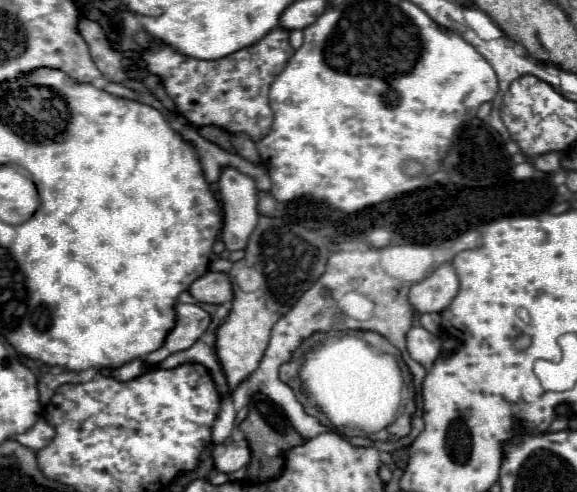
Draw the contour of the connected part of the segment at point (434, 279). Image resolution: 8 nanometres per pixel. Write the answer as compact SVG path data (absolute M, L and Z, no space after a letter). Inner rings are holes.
M450 262L438 266L428 278L410 288L410 304L416 312L442 312L458 294L460 282Z

